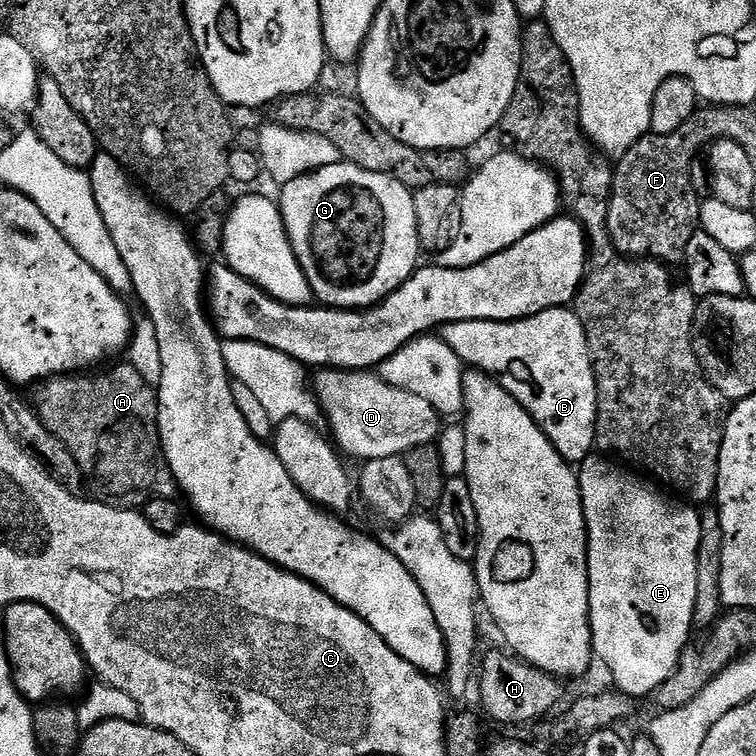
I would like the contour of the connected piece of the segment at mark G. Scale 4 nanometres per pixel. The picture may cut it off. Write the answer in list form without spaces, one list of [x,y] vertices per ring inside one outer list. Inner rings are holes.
[[[341,162],[294,178],[283,185],[281,192],[284,193],[278,196],[278,207],[288,243],[304,272],[311,295],[315,299],[317,296],[321,305],[361,310],[370,308],[401,288],[416,271],[416,259],[422,253],[422,245],[418,218],[414,214],[414,192],[402,182],[386,174],[362,170],[356,164]]]

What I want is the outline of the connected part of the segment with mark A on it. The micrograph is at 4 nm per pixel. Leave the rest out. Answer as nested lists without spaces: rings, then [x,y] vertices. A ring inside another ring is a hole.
[[[131,362],[113,363],[109,372],[96,370],[91,374],[65,374],[45,380],[35,389],[34,407],[40,421],[54,434],[80,464],[80,468],[97,480],[112,496],[175,497],[176,475],[168,465],[164,443],[160,437],[160,398],[157,389]]]

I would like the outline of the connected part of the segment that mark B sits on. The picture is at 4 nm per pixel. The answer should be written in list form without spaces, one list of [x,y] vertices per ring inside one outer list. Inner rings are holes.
[[[562,307],[551,308],[533,316],[527,316],[525,320],[467,320],[457,324],[444,325],[442,336],[450,346],[450,350],[454,350],[456,357],[465,365],[481,372],[487,372],[489,376],[499,380],[500,385],[512,395],[513,401],[519,404],[523,411],[532,415],[536,427],[544,431],[544,436],[552,443],[553,448],[558,450],[558,454],[563,460],[573,466],[578,466],[586,457],[593,455],[596,448],[596,404],[599,402],[599,396],[596,393],[596,371],[592,369],[592,355],[588,352],[588,339],[584,333],[584,327],[575,311]]]

